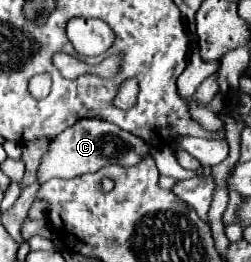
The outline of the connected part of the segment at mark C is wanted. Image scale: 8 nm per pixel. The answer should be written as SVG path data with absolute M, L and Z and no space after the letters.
M81 119L81 121L77 121L77 125L65 129L65 133L57 135L51 141L49 151L43 155L41 165L37 169L37 181L45 183L55 177L73 179L73 177L79 177L85 173L95 173L111 163L131 167L131 165L141 163L147 157L151 157L151 147L145 141L141 141L139 137L129 135L115 123L101 121L101 119Z

